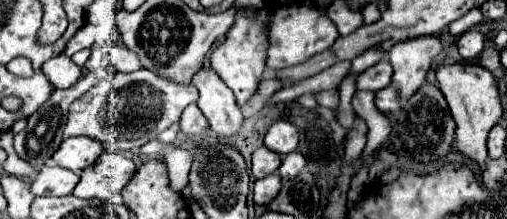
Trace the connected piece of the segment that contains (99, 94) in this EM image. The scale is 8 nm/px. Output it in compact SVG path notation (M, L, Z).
M140 68L130 74L118 72L112 78L100 80L82 98L72 102L68 124L64 128L64 138L88 136L100 140L102 144L114 146L116 152L136 150L142 144L154 140L158 132L178 122L182 110L196 100L198 92L192 84L180 86L168 82L154 72L148 72L146 68Z

